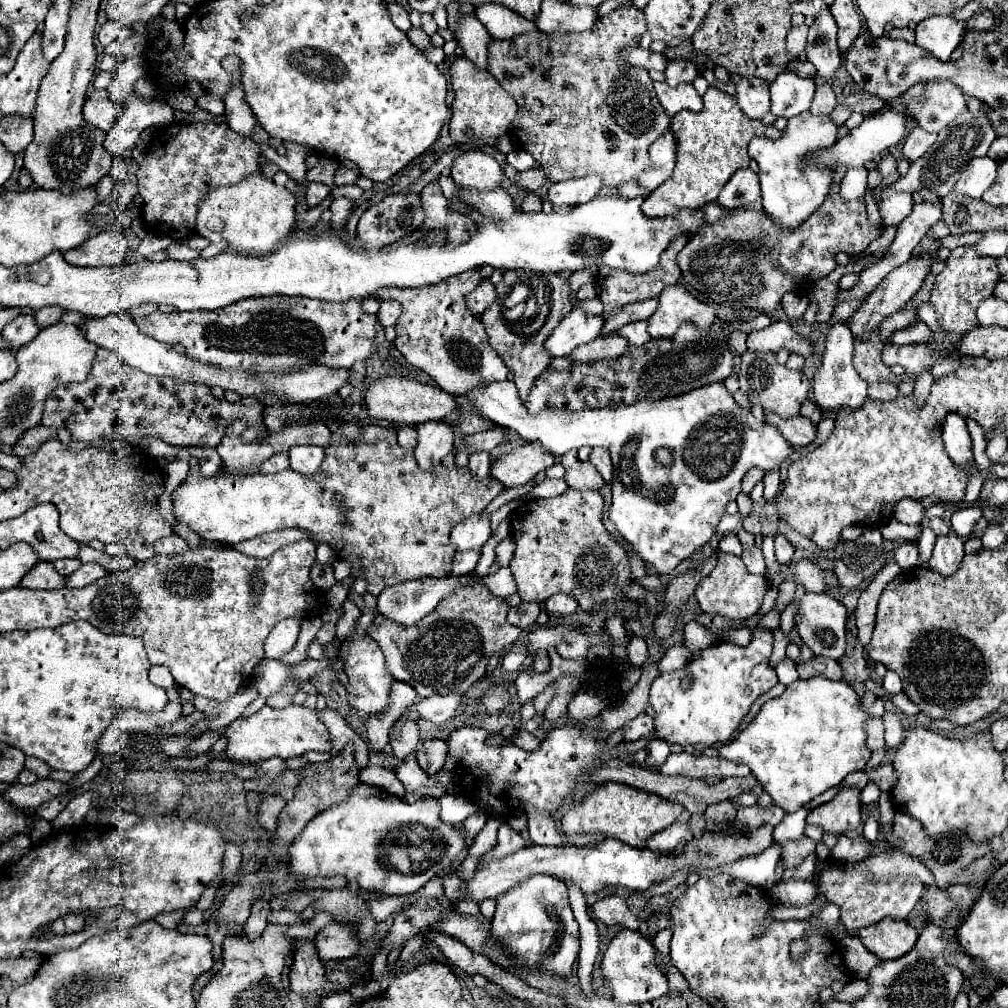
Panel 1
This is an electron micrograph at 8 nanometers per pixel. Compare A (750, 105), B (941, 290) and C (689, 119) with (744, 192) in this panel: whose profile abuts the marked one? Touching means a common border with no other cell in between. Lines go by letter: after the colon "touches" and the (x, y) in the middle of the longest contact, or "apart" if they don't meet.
A: apart
B: apart
C: touches (729, 179)

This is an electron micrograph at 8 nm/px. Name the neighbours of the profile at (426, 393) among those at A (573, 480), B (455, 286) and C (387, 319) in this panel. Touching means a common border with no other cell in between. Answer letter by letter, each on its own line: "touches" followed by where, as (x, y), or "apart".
A: apart
B: touches (444, 390)
C: apart

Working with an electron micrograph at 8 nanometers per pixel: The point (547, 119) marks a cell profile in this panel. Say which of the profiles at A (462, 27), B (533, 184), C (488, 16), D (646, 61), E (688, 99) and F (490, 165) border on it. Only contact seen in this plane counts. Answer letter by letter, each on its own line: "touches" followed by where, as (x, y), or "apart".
A: touches (487, 53)
B: touches (543, 173)
C: touches (511, 37)
D: touches (631, 63)
E: touches (659, 101)
F: apart

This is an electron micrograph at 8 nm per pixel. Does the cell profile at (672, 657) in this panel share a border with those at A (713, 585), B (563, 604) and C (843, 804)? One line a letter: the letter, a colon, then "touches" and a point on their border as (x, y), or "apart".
A: apart
B: apart
C: apart

